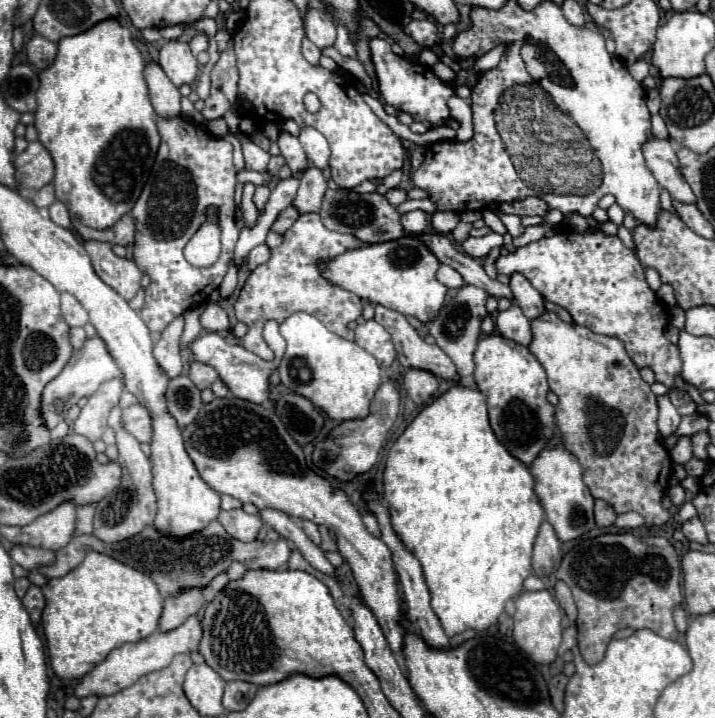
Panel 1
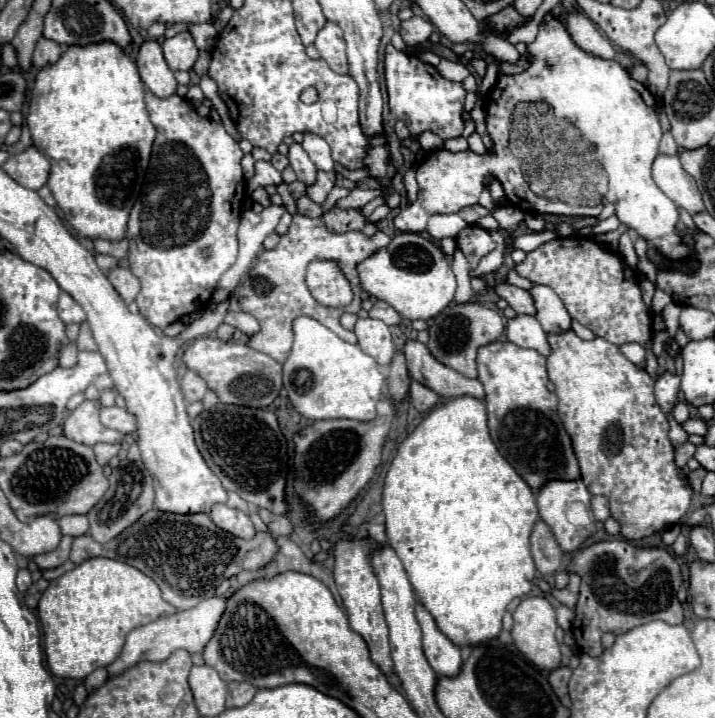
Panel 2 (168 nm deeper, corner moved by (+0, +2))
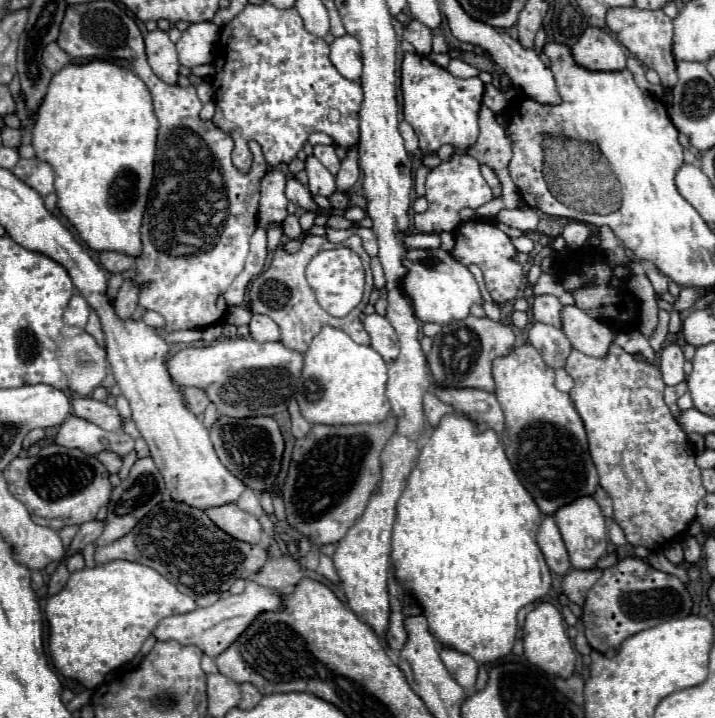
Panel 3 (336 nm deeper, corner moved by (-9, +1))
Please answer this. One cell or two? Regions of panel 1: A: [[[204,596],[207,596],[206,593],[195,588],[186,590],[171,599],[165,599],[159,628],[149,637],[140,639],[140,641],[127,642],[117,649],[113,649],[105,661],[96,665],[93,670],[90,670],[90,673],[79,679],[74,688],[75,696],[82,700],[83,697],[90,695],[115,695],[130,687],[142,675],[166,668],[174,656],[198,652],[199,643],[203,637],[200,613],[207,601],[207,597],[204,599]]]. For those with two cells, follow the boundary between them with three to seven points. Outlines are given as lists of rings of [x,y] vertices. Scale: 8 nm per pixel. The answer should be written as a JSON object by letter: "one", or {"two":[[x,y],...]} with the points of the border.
{"A":{"two":[[199,614],[190,614],[179,625],[169,630],[159,629]]}}

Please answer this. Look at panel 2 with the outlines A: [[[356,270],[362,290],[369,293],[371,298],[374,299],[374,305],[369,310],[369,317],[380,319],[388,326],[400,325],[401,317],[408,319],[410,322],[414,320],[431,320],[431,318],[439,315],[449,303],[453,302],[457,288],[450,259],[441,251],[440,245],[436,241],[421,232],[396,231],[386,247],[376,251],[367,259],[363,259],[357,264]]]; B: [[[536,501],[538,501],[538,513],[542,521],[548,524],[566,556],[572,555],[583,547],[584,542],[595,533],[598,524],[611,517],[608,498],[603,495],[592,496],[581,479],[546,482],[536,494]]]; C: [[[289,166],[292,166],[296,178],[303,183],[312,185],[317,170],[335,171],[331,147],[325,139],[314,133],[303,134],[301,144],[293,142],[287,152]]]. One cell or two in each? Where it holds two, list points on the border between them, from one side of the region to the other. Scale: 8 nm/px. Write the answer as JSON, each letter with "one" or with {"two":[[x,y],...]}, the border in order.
{"A":{"two":[[374,300],[385,300],[401,316]]},"B":{"two":[[593,496],[590,499],[590,508],[598,523]]},"C":{"two":[[301,143],[303,150],[317,169]]}}

